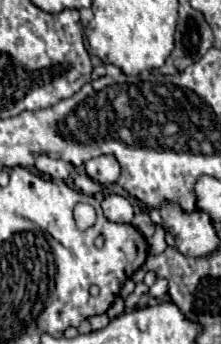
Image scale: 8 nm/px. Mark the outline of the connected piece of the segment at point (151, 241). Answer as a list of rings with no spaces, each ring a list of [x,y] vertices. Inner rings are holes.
[[[156,226],[154,235],[148,239],[149,254],[158,255],[167,248],[165,240],[165,230],[161,226]]]

